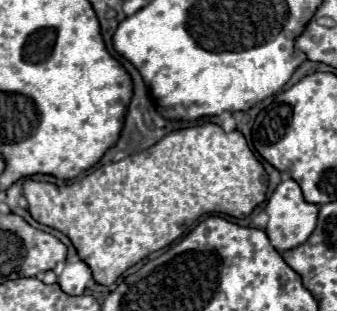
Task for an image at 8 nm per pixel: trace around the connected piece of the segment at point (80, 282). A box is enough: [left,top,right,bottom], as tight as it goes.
[58,261,92,295]

